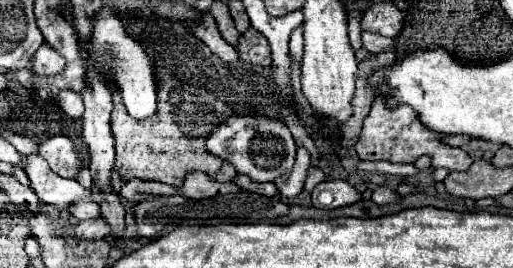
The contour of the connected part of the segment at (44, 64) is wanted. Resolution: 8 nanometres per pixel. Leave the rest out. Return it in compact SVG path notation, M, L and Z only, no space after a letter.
M46 42L32 56L32 70L38 76L54 76L62 72L62 68L64 68L62 56L54 48L50 48Z

